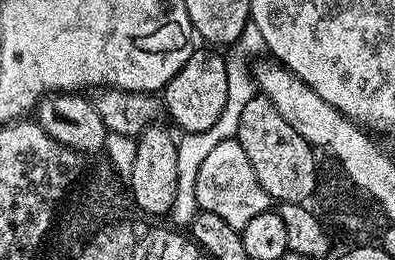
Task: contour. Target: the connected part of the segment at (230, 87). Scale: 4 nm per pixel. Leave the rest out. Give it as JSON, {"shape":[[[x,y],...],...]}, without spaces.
{"shape":[[[252,25],[245,28],[240,39],[232,44],[228,52],[225,64],[227,65],[227,105],[223,105],[223,117],[211,125],[211,129],[200,131],[199,133],[185,133],[176,140],[178,149],[178,193],[171,212],[171,219],[174,219],[176,226],[181,229],[188,228],[198,213],[197,198],[195,197],[195,177],[199,177],[199,168],[203,166],[203,161],[215,150],[215,145],[223,141],[234,138],[239,129],[239,117],[243,114],[243,109],[247,106],[247,101],[251,101],[253,96],[258,94],[259,88],[255,82],[254,72],[249,72],[248,55],[253,55],[265,51],[263,33]]]}

